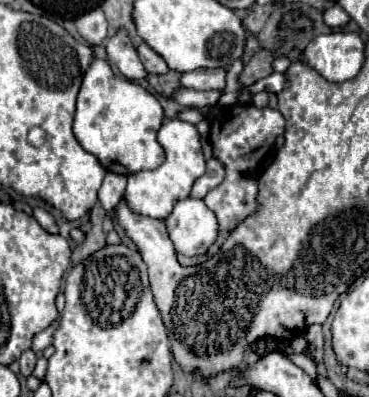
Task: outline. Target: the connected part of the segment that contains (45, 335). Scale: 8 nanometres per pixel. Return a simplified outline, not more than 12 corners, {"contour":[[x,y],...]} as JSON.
{"contour":[[61,317],[33,339],[37,355],[53,343]]}

